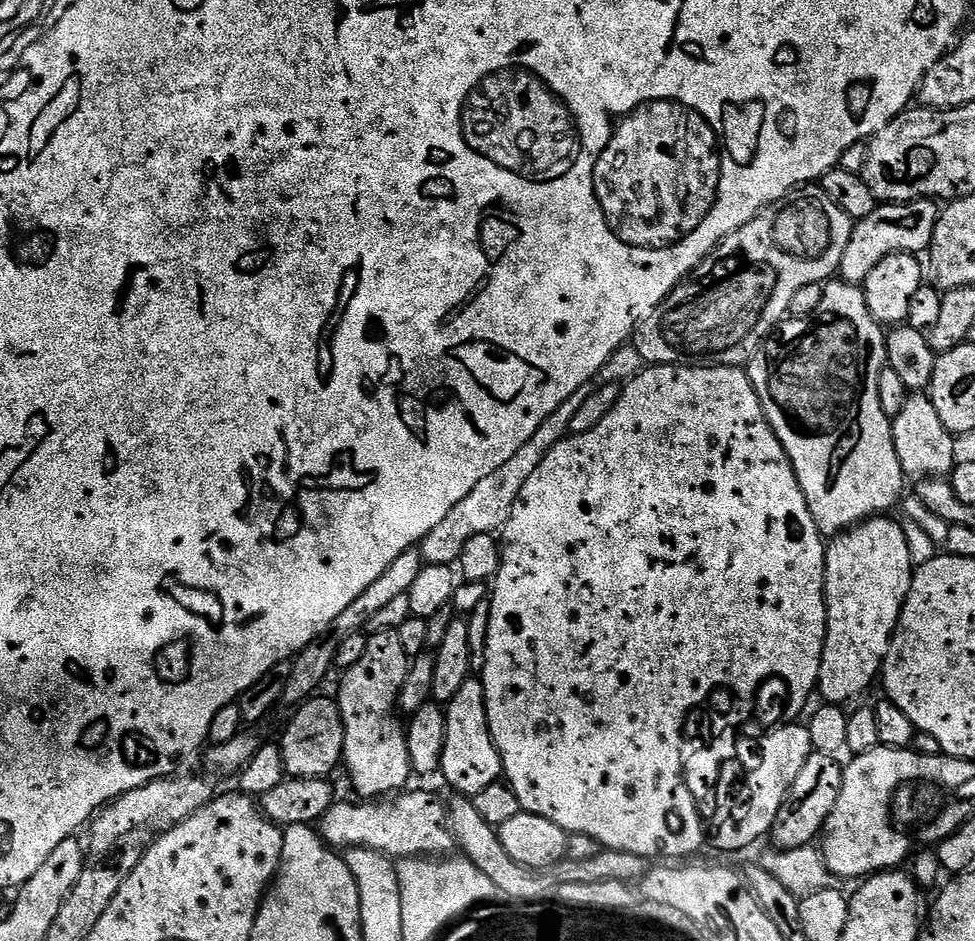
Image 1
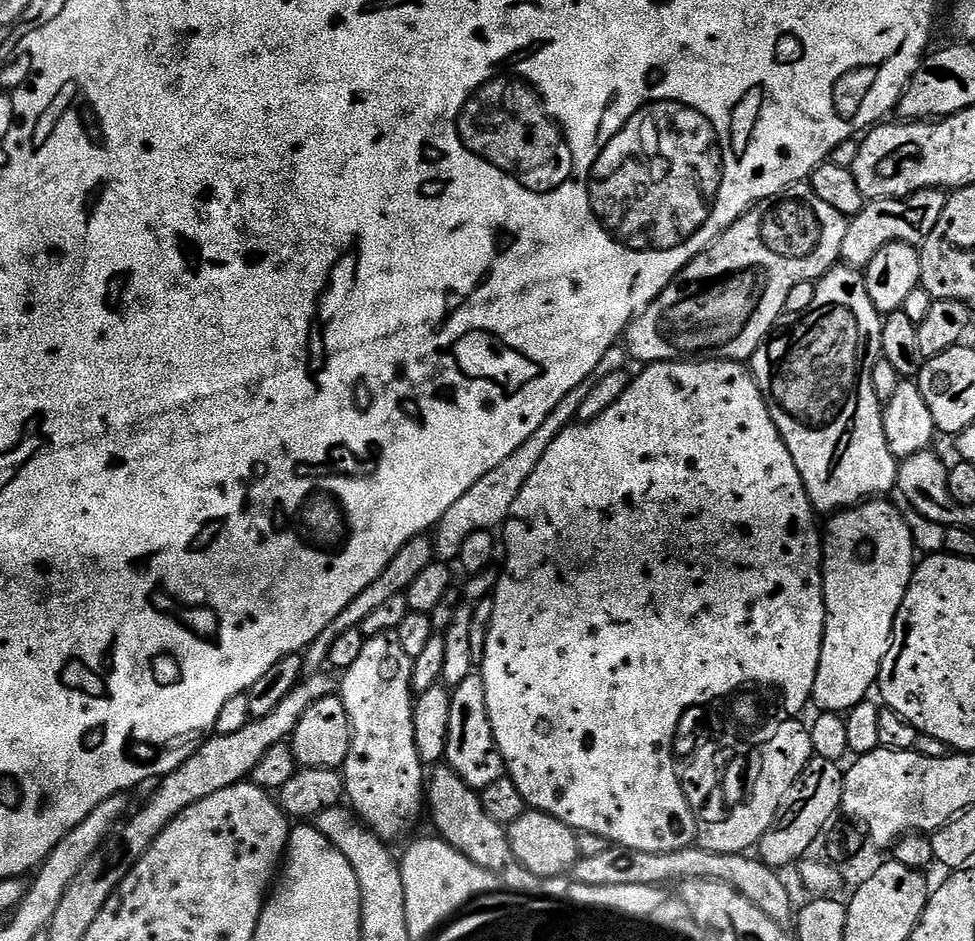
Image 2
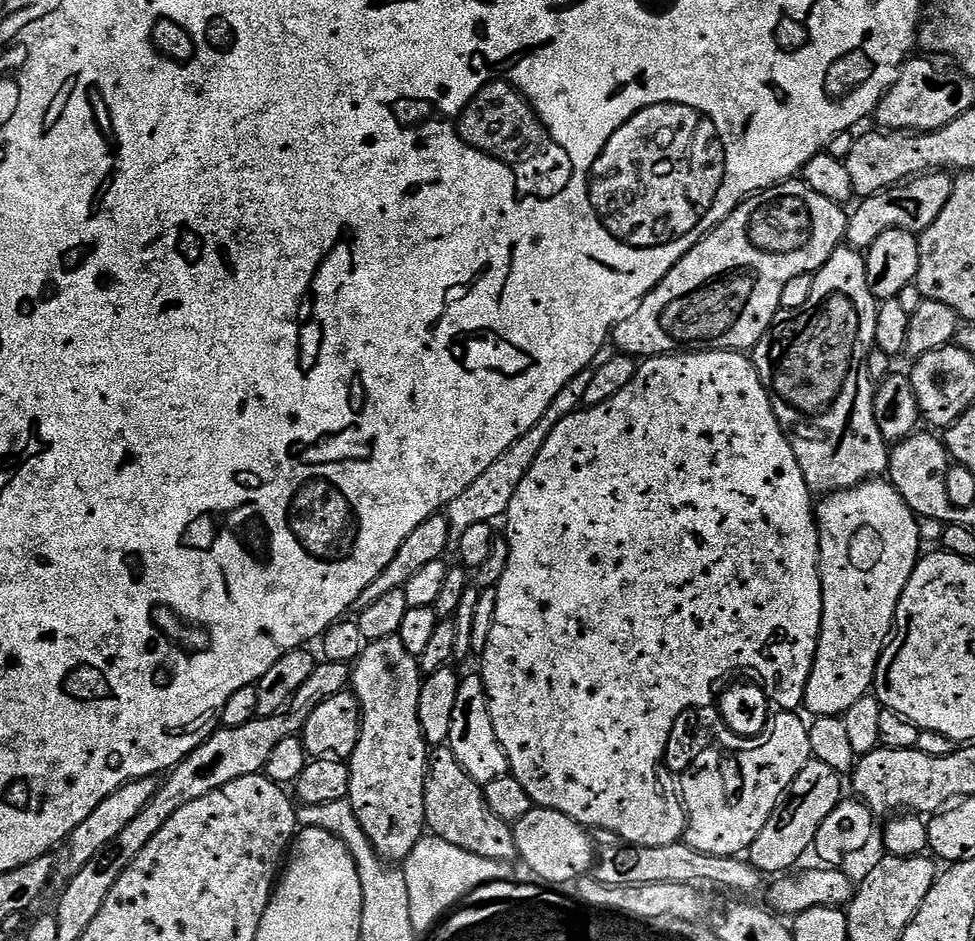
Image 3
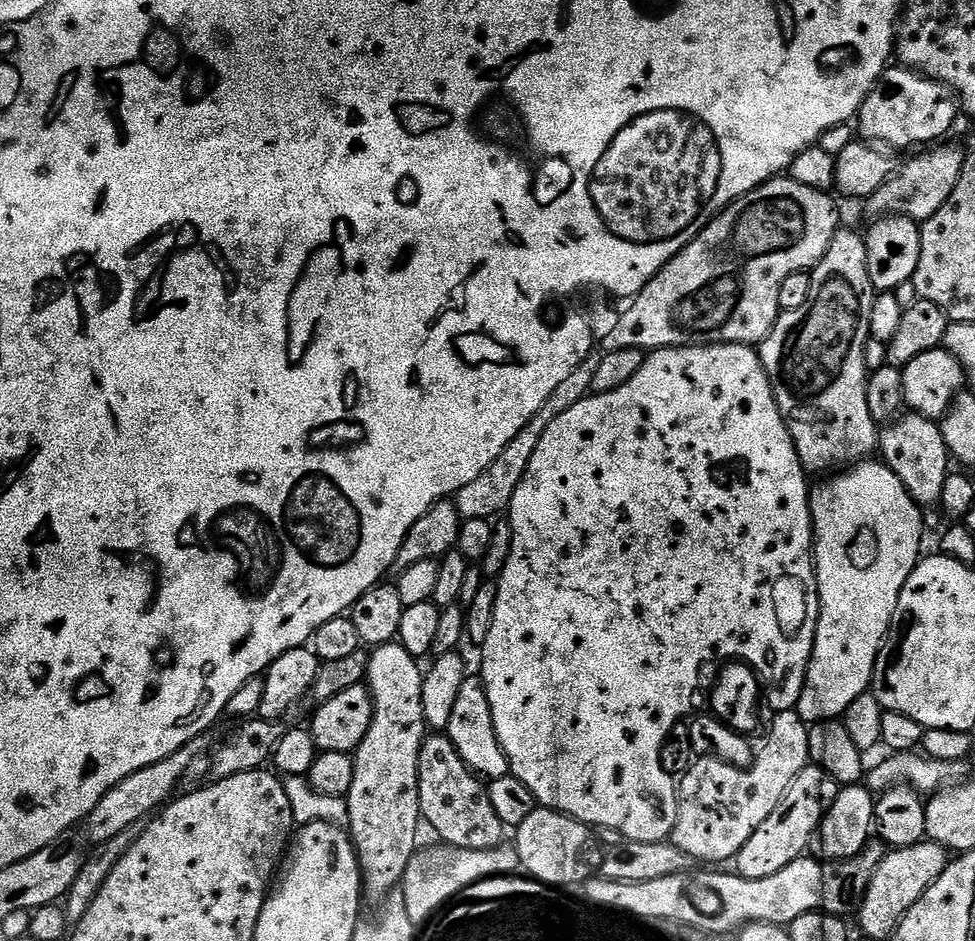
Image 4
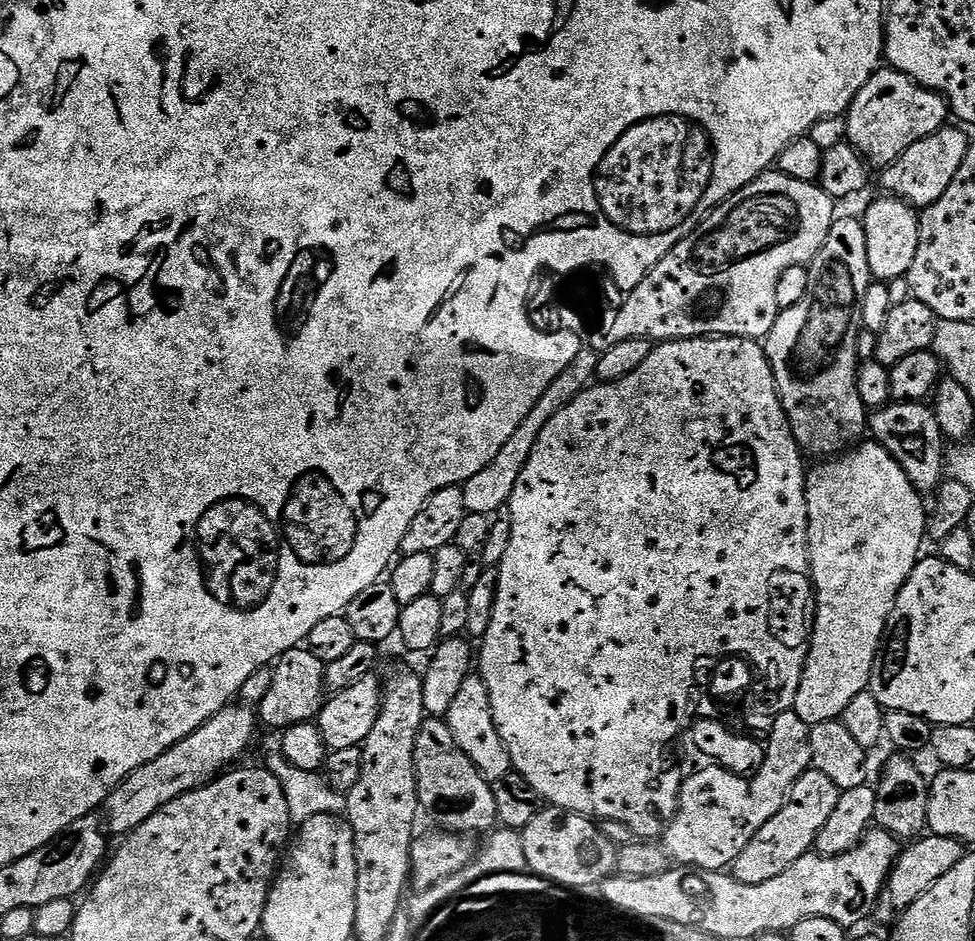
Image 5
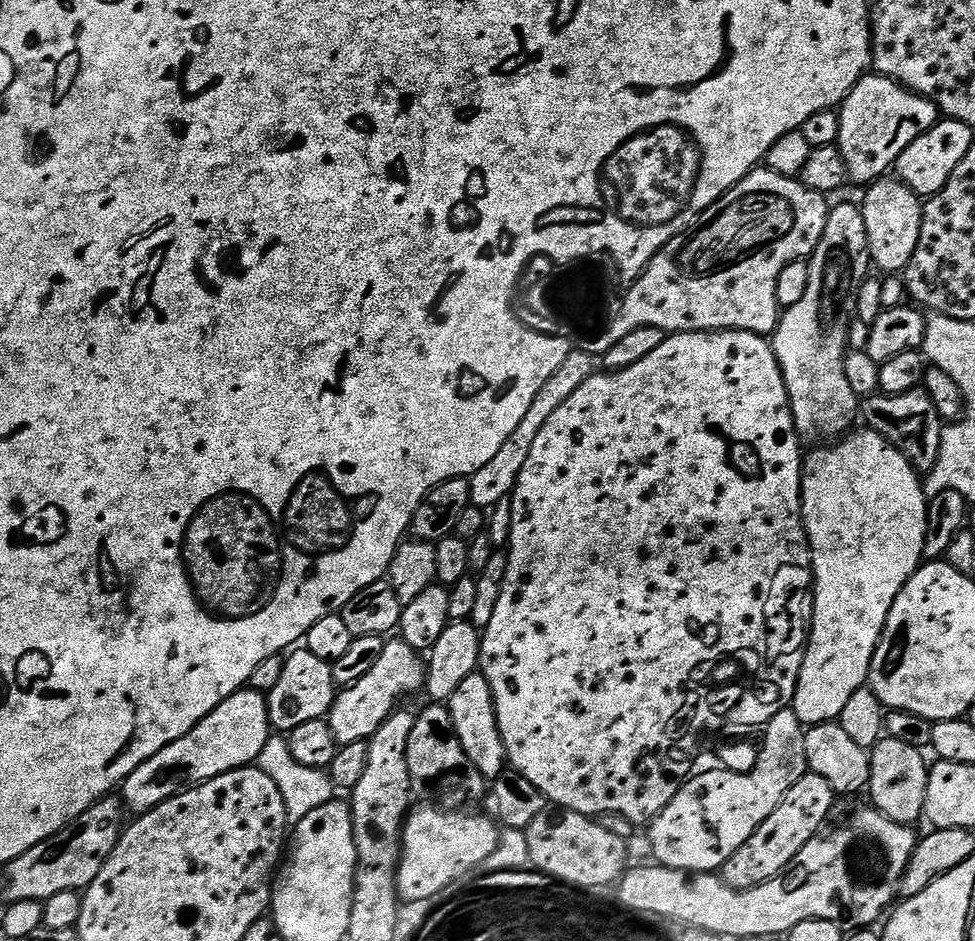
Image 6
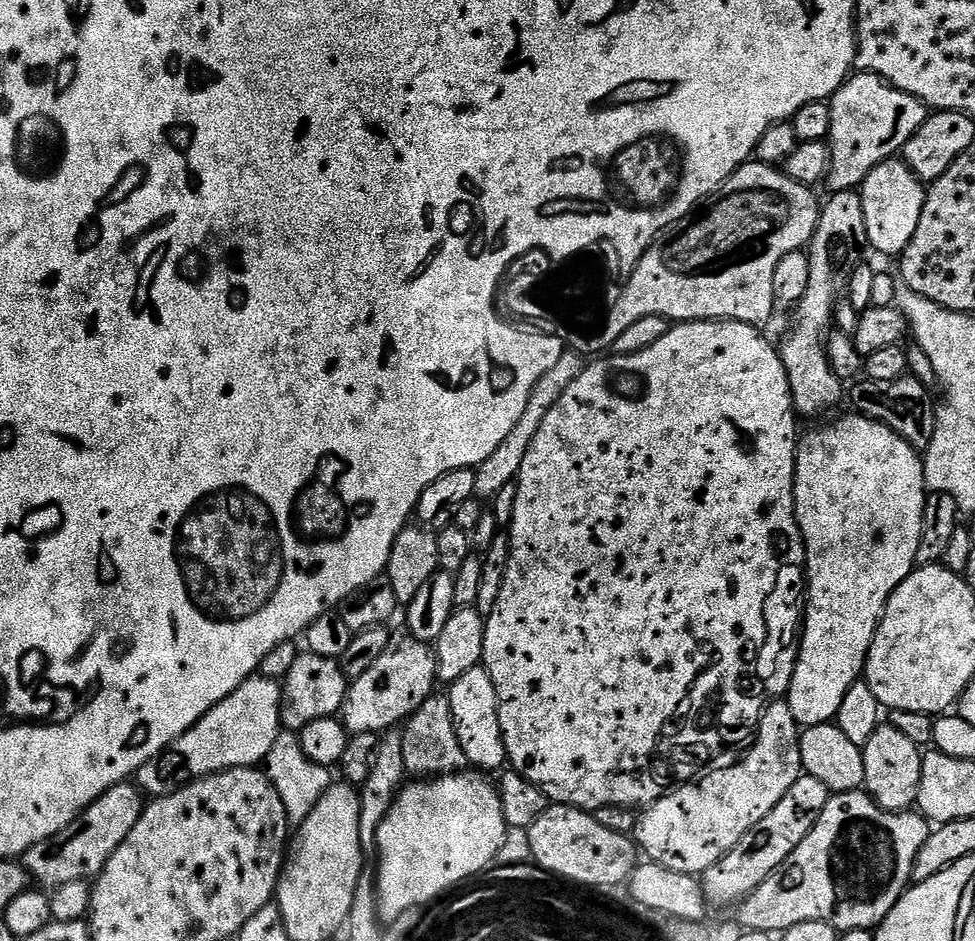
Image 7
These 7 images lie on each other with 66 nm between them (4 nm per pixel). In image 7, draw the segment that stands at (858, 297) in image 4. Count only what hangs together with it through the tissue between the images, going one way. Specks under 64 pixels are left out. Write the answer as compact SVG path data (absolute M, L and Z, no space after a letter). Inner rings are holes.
M859 191L833 192L827 198L829 200L823 201L820 210L816 233L806 249L810 262L810 286L806 286L806 294L802 294L800 303L795 305L796 321L792 324L792 333L778 348L790 382L792 405L801 417L820 416L830 411L843 396L845 399L846 388L830 366L826 341L834 328L836 303L847 293L850 278L862 262L860 251L868 244Z

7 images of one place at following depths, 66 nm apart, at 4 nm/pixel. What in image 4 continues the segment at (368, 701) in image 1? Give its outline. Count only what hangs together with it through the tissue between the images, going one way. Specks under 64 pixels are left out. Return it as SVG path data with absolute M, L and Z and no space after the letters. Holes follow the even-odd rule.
M399 642L375 645L368 658L366 687L372 696L372 721L370 730L366 730L366 738L362 738L354 753L354 783L346 797L346 828L352 843L356 845L363 891L373 892L377 898L385 898L401 887L406 866L410 866L410 858L418 851L416 835L422 829L418 798L418 754L426 735L426 725L422 710L424 672L416 664L419 664L417 657L410 655Z

